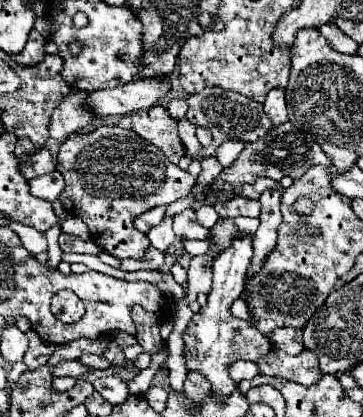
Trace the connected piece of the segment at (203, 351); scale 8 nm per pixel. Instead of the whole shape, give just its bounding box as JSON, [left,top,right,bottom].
[184,234,272,396]

